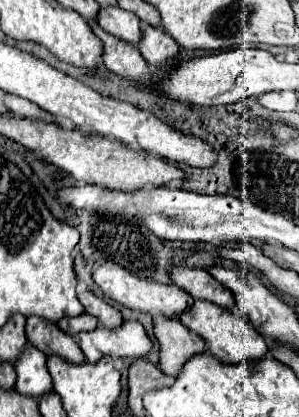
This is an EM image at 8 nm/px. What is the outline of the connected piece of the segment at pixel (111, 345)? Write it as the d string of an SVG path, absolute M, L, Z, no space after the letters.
M124 320L120 330L98 326L96 330L80 332L78 344L92 364L106 354L112 358L144 358L152 350L152 342L138 320Z

